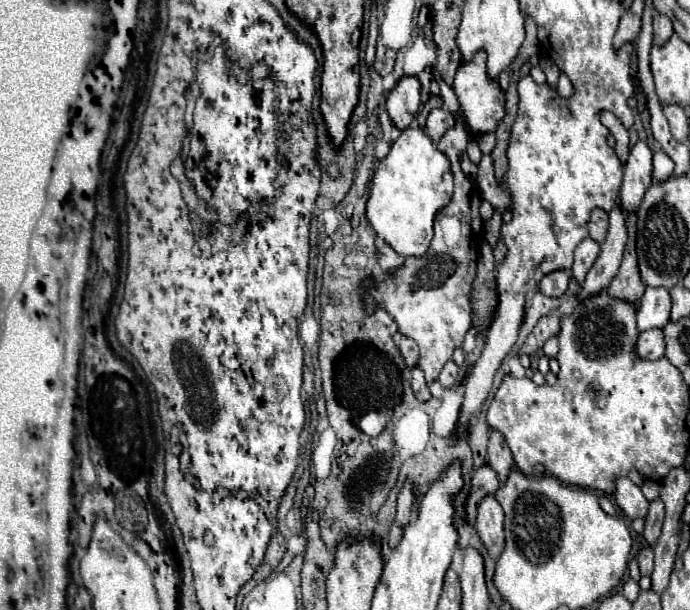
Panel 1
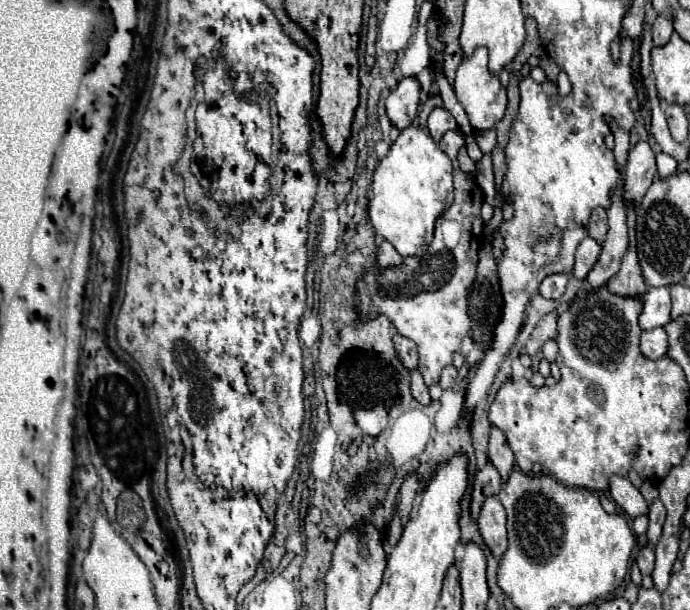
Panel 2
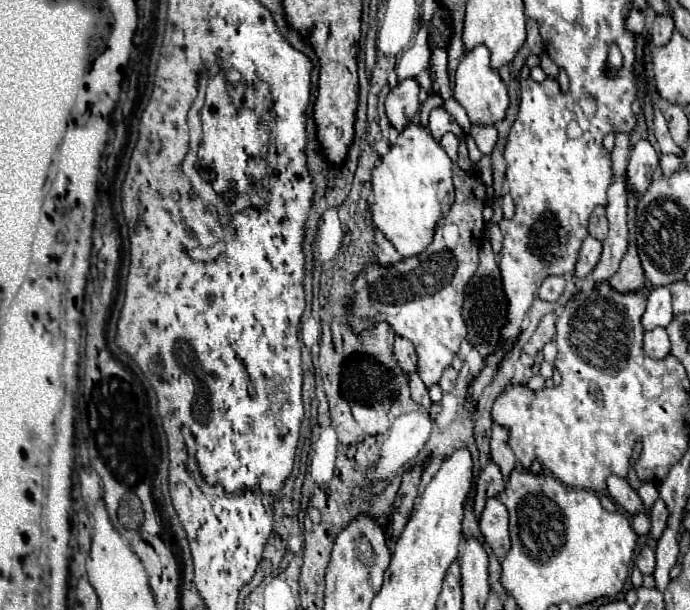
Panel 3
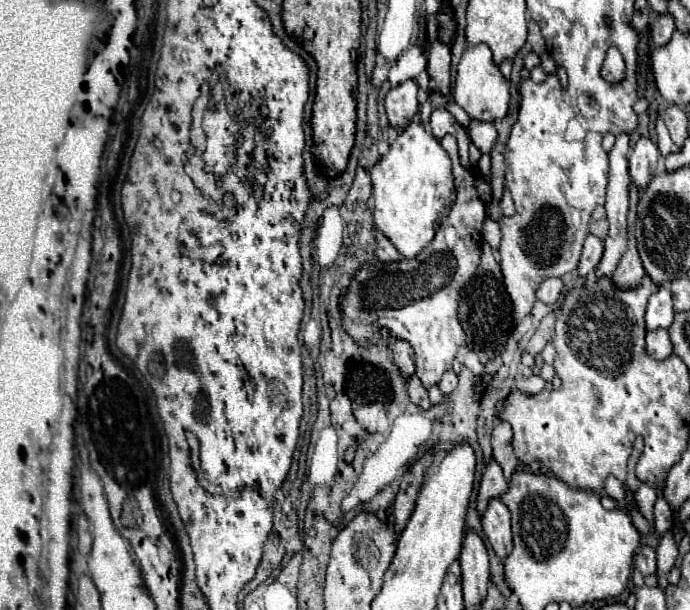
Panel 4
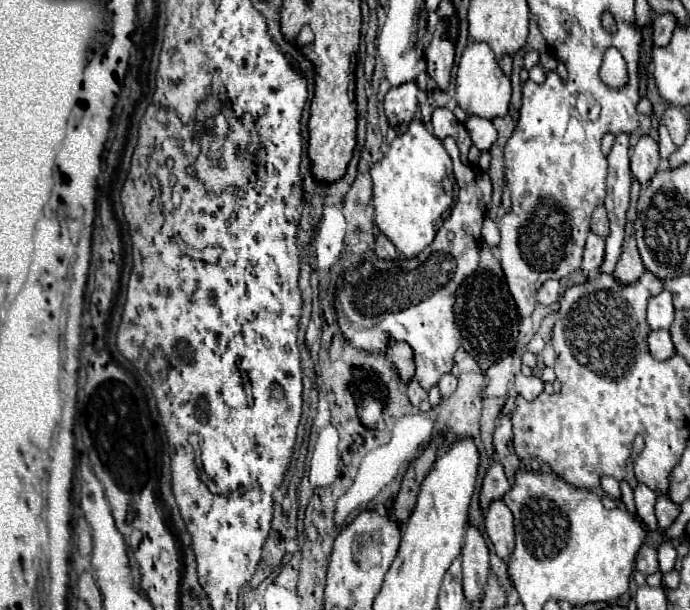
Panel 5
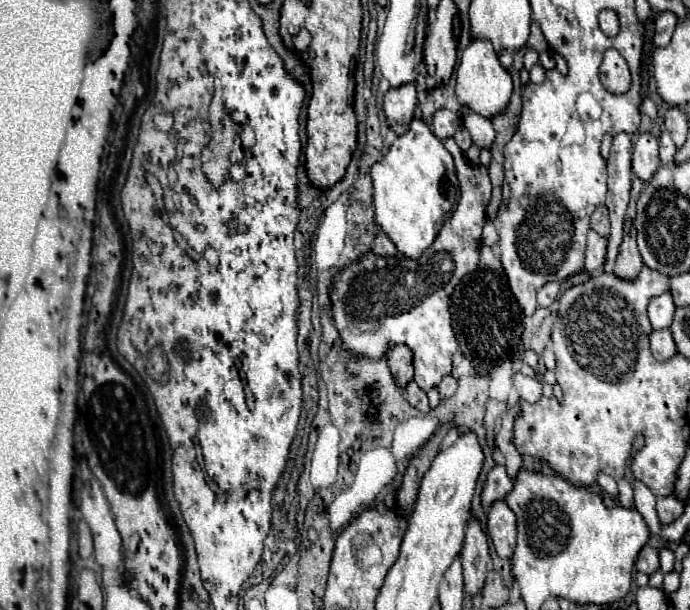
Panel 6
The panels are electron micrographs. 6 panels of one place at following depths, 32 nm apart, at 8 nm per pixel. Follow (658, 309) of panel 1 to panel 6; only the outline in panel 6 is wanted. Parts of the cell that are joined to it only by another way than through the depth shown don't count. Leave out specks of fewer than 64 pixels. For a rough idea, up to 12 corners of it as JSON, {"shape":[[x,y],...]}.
{"shape":[[672,294],[650,300],[648,318],[654,330],[670,328]]}

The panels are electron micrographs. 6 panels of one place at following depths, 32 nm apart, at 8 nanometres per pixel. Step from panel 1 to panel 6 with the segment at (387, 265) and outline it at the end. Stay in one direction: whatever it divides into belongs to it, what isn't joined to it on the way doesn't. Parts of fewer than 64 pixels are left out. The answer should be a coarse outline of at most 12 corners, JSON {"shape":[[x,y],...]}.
{"shape":[[384,232],[372,244],[376,256],[396,256],[396,246]]}

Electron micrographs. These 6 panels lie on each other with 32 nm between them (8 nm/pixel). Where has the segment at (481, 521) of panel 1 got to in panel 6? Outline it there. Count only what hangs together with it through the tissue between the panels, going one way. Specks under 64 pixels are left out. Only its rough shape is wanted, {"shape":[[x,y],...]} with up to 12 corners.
{"shape":[[504,500],[492,504],[486,530],[500,558],[516,548],[516,516]]}

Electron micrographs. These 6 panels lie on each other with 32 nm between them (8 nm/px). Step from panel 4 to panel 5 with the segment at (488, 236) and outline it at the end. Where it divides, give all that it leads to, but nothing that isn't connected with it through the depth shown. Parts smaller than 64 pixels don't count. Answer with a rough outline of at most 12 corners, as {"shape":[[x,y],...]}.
{"shape":[[484,220],[482,238],[490,248],[498,246],[500,232],[494,220]]}

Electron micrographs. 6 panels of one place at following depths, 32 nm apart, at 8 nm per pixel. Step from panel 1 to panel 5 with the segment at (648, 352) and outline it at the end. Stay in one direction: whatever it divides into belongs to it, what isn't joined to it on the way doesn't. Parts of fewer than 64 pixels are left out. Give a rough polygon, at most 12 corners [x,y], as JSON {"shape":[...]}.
{"shape":[[668,330],[650,332],[650,354],[668,360],[674,354]]}

